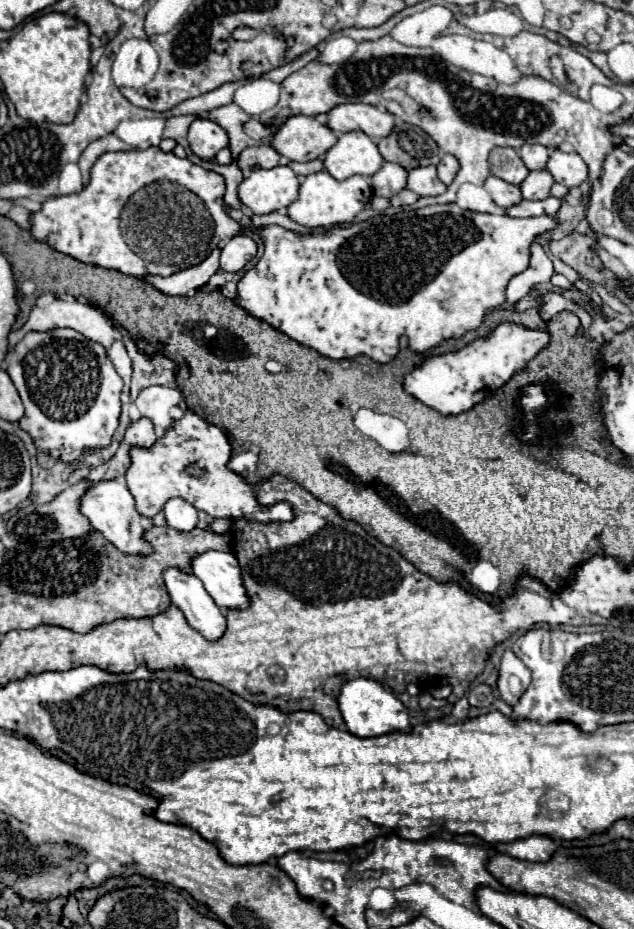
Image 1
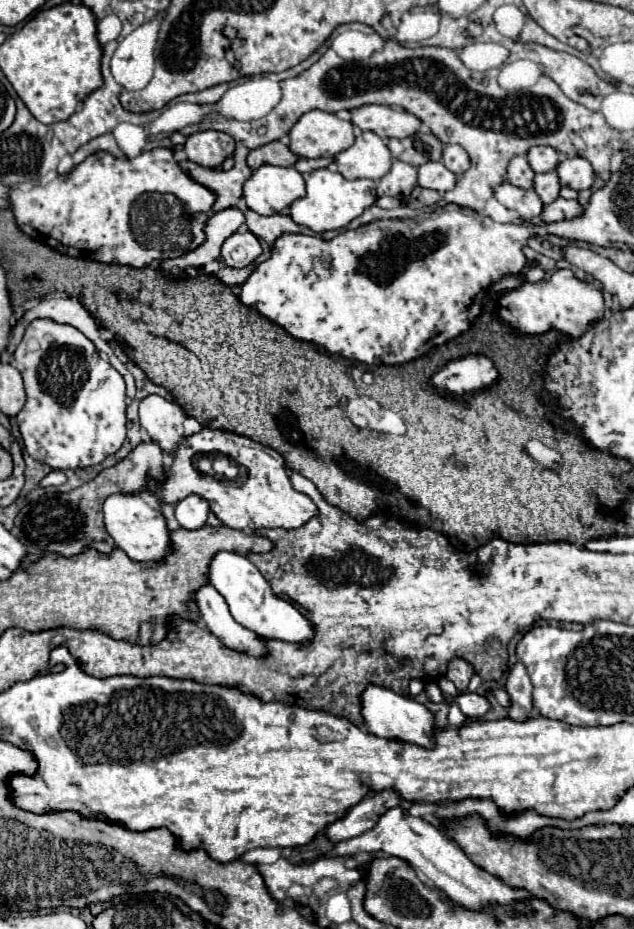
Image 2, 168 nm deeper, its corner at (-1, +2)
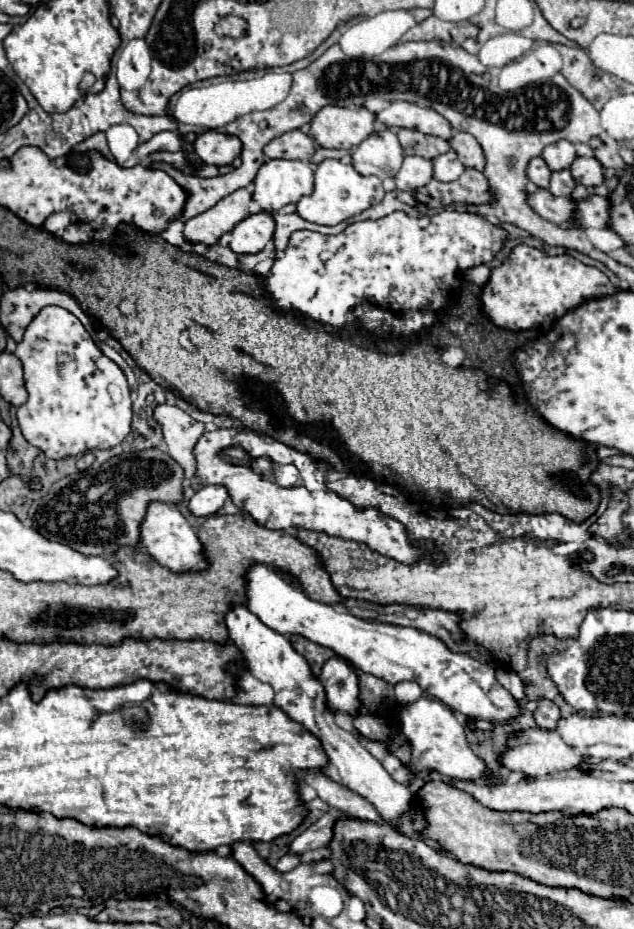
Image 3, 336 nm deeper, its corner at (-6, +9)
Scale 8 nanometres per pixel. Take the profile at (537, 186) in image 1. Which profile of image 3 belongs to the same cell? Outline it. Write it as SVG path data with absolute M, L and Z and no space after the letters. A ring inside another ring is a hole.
M562 169L562 171L552 171L550 175L550 187L548 191L556 197L570 197L572 189L574 189L576 181L572 183L572 175L568 169Z

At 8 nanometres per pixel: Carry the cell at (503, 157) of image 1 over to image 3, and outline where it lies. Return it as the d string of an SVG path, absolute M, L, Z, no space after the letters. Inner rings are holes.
M542 157L530 159L526 173L528 173L528 179L530 179L534 185L538 185L538 187L542 187L542 189L548 187L548 183L550 183L550 169L548 169L548 165L544 163Z

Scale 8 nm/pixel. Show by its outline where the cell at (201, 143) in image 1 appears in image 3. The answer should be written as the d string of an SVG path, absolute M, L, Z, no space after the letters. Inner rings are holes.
M204 131L194 141L196 155L208 165L230 165L242 151L242 141L236 135L220 131Z

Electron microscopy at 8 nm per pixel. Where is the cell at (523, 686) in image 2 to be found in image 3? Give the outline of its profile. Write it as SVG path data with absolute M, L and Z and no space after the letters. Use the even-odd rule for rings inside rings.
M542 697L542 699L538 701L536 711L534 711L534 721L536 721L536 725L542 727L542 729L554 729L556 723L558 723L558 719L560 719L558 707L556 707L550 699Z

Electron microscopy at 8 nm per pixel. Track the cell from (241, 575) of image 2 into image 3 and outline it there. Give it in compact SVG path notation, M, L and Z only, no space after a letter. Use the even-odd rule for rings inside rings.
M252 563L246 569L246 607L264 623L268 625L272 631L280 633L280 635L302 635L312 643L318 643L322 647L332 649L334 653L338 653L340 657L352 661L358 669L362 669L364 673L372 673L392 685L412 679L418 681L420 687L436 697L438 701L446 703L450 709L470 717L470 719L486 719L486 721L494 721L494 723L504 723L512 717L516 717L520 713L518 701L496 681L494 677L494 667L490 667L488 663L480 663L476 659L472 659L470 655L464 653L452 653L440 639L422 633L418 629L412 627L400 627L400 625L388 625L388 623L380 623L380 621L366 621L360 617L350 615L350 611L346 611L344 607L334 607L334 605L326 605L326 603L318 603L314 599L310 599L308 595L304 595L300 589L292 587L288 581L284 581L272 567L264 565L264 563Z

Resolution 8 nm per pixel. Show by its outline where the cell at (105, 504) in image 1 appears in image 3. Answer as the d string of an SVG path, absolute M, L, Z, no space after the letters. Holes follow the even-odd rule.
M162 501L148 503L144 521L140 523L140 543L160 565L168 567L170 571L202 571L202 569L206 569L202 543L174 503L162 503Z

